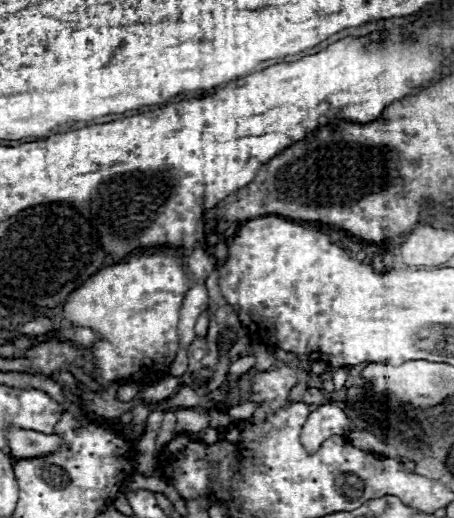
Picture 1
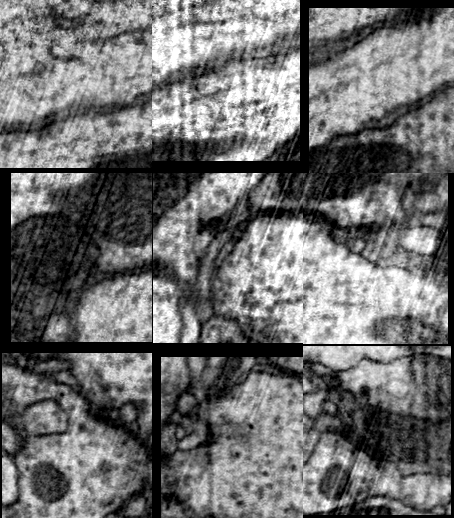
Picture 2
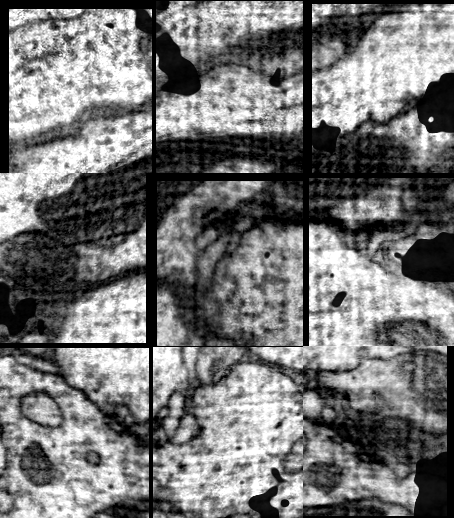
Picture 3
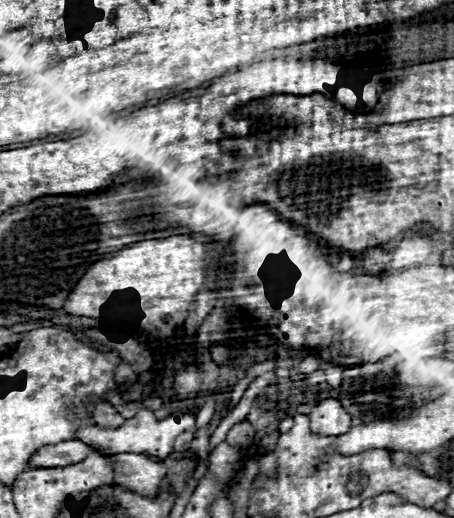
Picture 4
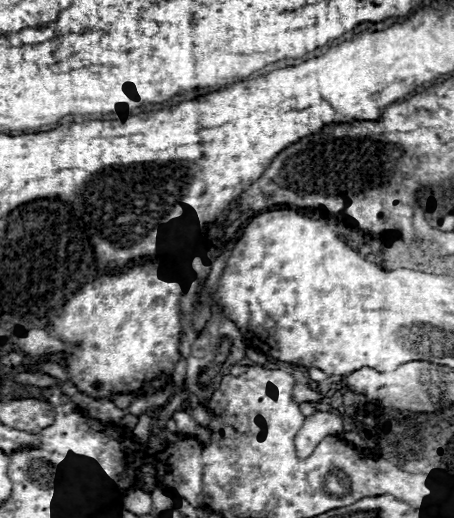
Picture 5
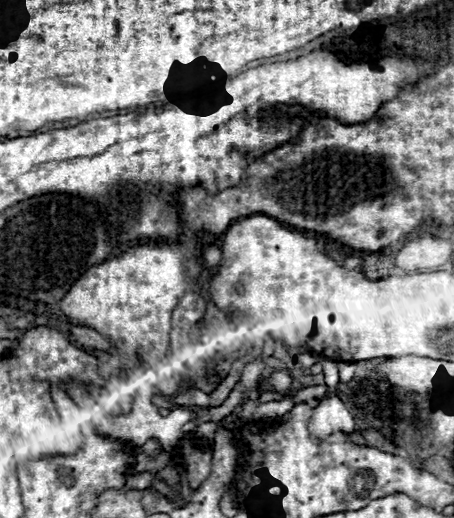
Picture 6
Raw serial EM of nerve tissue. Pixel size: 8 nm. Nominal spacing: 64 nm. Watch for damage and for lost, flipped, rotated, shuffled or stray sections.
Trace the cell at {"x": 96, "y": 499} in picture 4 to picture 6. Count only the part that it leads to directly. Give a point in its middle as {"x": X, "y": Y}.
{"x": 125, "y": 504}

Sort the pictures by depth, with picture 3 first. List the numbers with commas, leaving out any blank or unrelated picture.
3, 2, 5, 1, 6, 4

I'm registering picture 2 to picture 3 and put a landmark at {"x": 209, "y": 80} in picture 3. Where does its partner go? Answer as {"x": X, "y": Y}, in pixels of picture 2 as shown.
{"x": 205, "y": 71}

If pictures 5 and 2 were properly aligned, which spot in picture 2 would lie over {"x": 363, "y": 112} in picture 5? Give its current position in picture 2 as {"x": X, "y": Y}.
{"x": 371, "y": 118}

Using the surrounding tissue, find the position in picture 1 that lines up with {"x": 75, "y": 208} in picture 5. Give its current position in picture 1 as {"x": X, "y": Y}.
{"x": 74, "y": 217}

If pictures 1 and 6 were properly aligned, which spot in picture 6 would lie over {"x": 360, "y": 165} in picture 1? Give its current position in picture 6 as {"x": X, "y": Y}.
{"x": 356, "y": 169}

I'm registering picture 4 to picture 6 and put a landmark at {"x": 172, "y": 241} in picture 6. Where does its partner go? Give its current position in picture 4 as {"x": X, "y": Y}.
{"x": 180, "y": 241}

